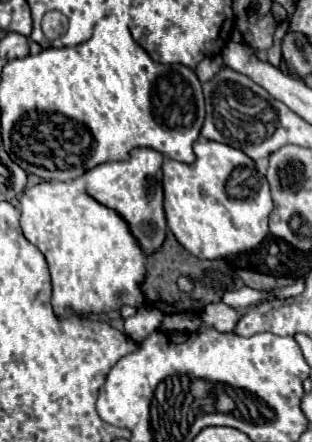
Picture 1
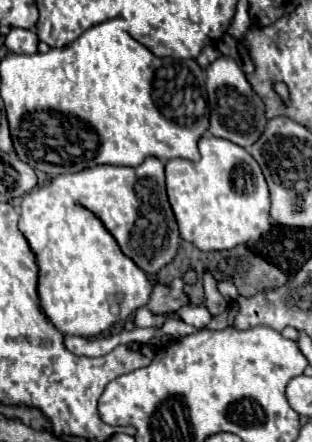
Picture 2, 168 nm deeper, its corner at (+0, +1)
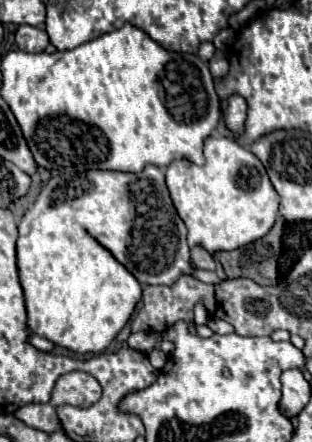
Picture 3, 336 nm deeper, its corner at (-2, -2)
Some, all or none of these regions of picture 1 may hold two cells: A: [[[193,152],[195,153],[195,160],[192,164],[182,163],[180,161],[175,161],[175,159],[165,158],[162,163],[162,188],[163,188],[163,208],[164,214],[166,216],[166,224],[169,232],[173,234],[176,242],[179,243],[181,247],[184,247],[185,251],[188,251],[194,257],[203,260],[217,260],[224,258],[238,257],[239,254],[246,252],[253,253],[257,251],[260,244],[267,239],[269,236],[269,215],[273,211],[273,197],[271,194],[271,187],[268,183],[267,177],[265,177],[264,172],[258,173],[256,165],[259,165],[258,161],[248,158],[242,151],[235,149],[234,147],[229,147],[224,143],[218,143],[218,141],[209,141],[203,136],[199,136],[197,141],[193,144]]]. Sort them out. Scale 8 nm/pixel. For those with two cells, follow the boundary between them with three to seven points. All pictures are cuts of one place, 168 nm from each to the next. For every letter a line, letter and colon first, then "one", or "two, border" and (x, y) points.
A: one

